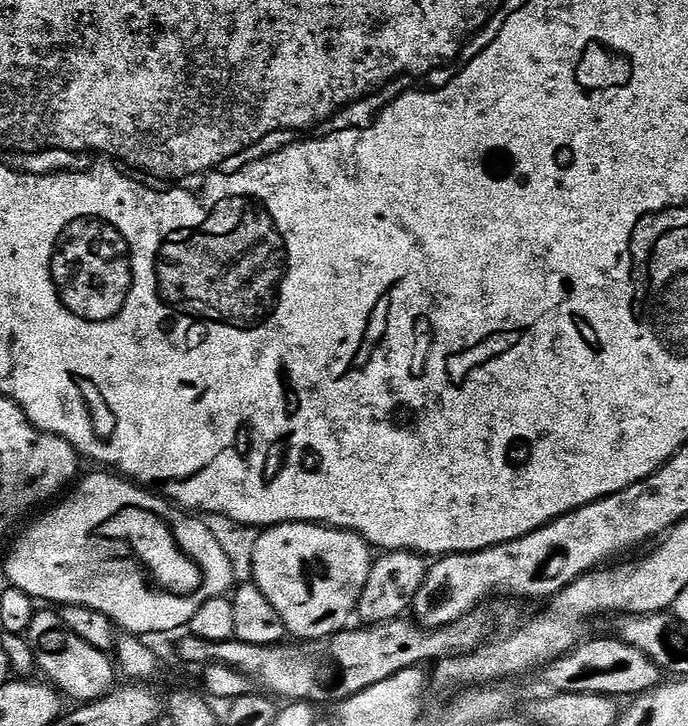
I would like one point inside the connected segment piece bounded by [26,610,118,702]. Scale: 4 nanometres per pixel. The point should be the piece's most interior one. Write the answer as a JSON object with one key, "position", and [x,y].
{"position":[84,673]}

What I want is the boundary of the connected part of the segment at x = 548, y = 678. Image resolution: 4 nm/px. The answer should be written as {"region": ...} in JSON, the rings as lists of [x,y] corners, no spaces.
{"region":[[[618,638],[612,640],[588,640],[577,643],[576,647],[564,656],[552,661],[543,669],[544,684],[549,693],[589,692],[599,696],[617,698],[635,698],[654,688],[660,687],[662,673],[660,667],[642,650],[634,650],[626,642]]]}

